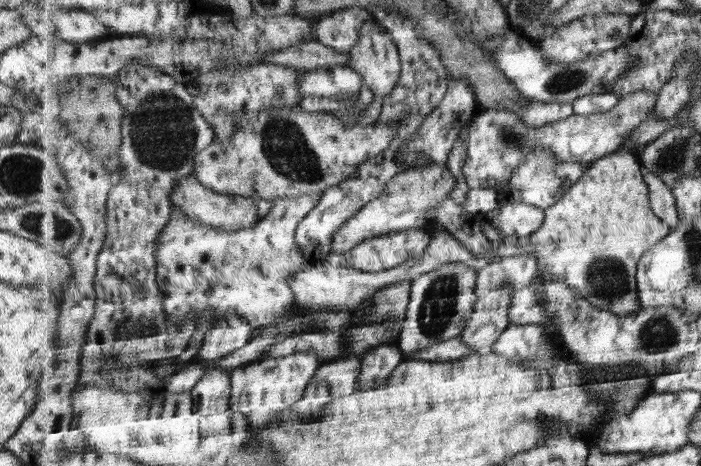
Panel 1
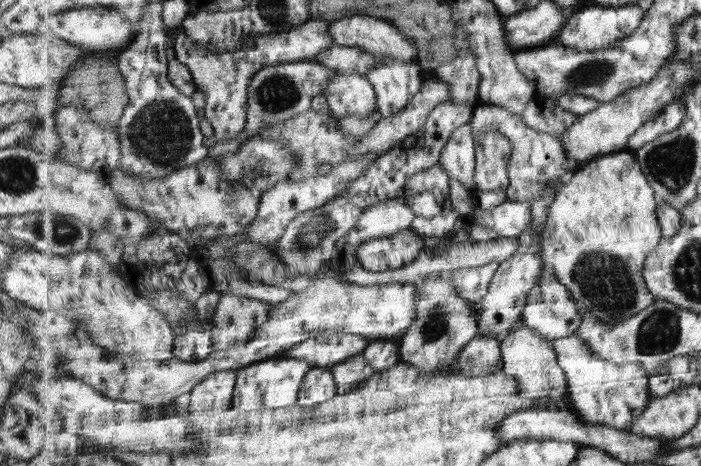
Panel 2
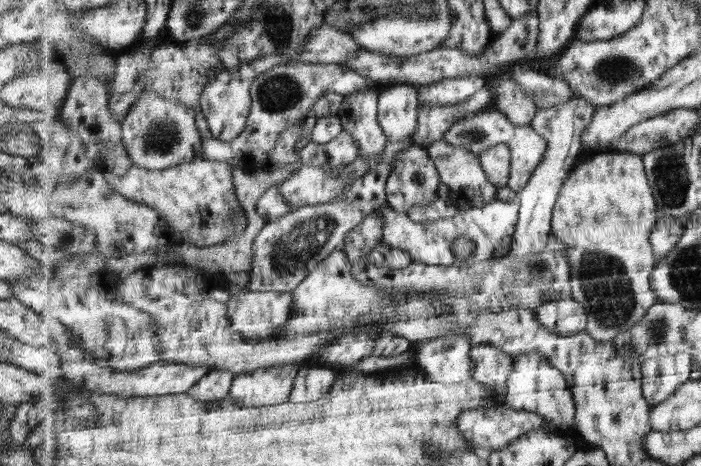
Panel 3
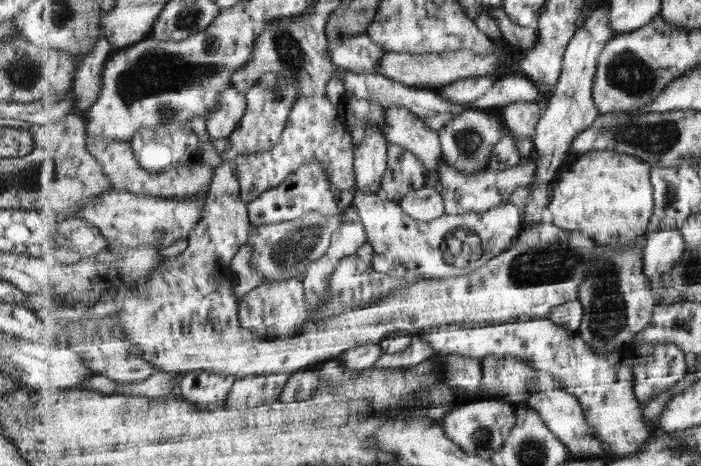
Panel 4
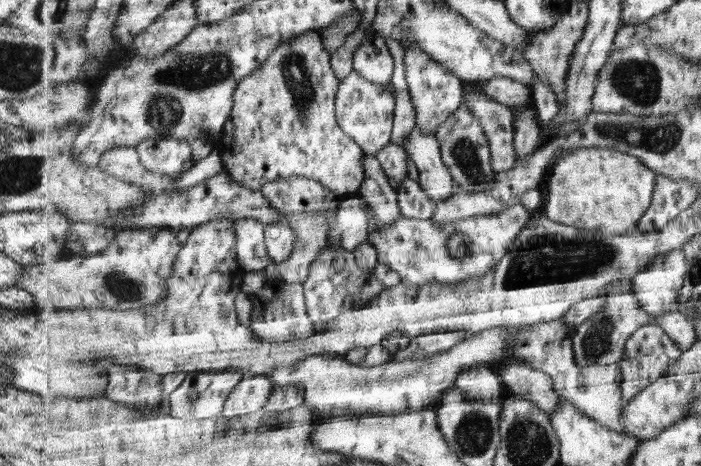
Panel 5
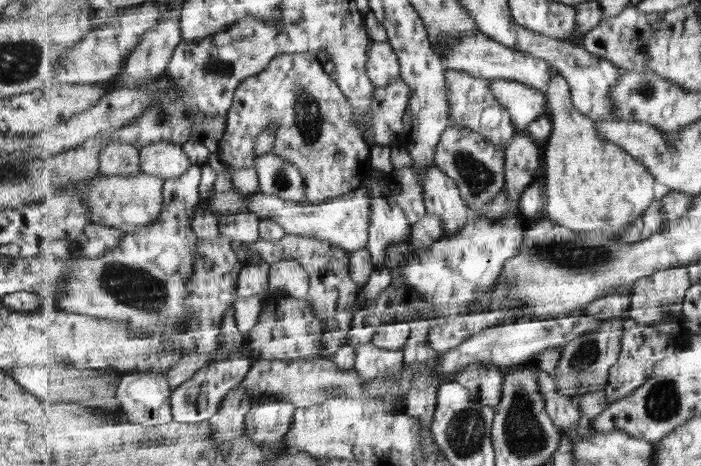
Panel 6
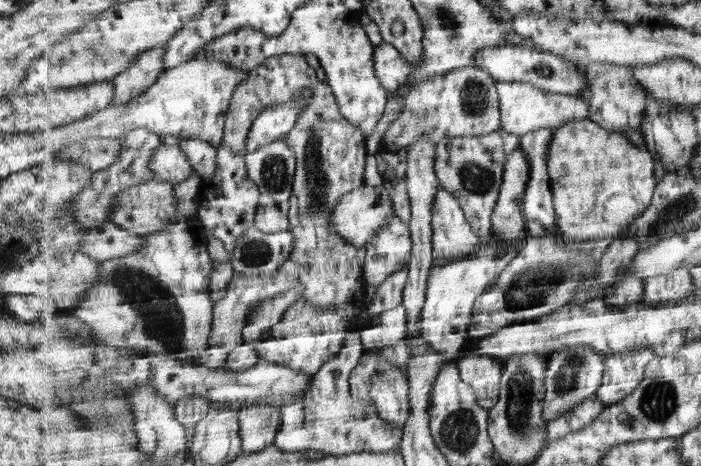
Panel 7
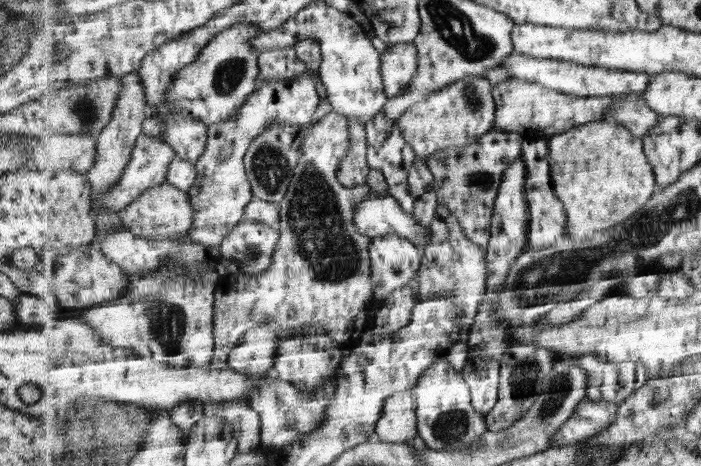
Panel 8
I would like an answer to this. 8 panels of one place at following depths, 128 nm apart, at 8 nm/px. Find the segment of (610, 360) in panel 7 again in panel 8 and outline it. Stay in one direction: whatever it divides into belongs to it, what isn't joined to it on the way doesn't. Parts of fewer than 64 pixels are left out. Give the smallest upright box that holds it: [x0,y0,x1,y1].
[571,355,645,406]

